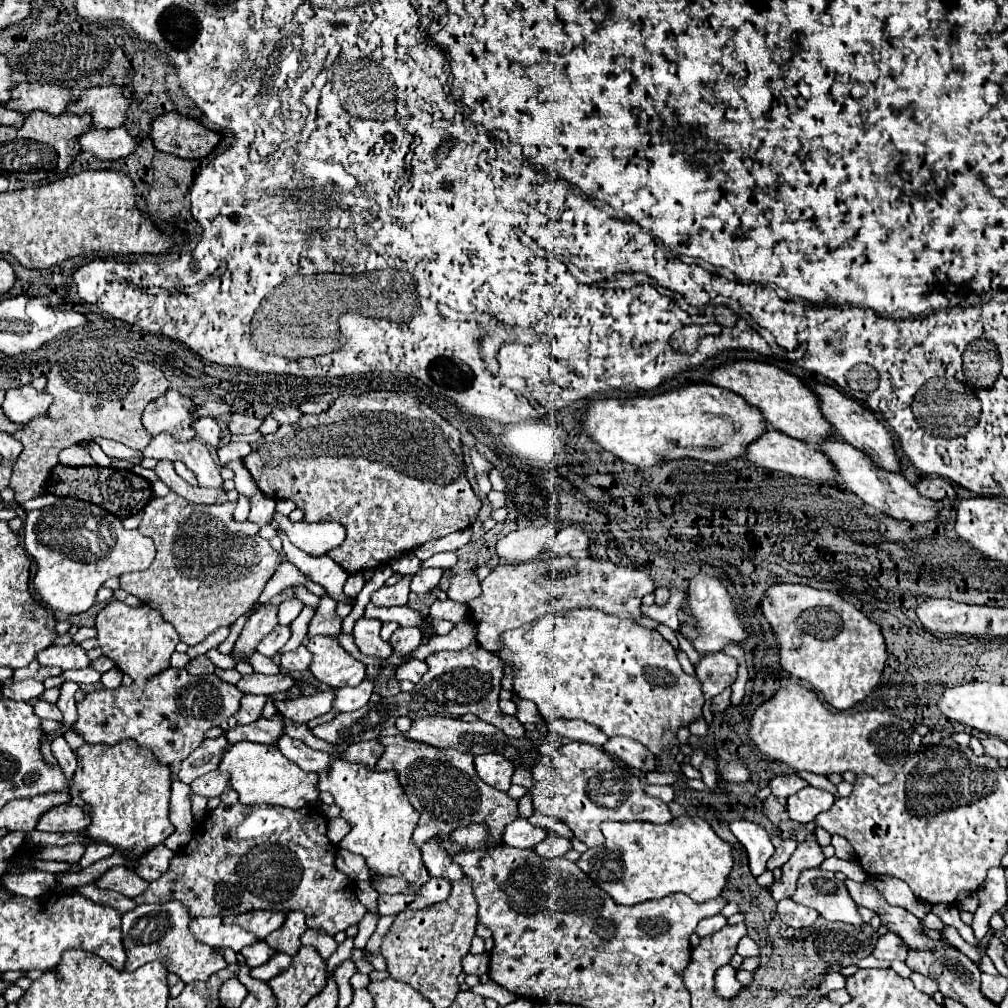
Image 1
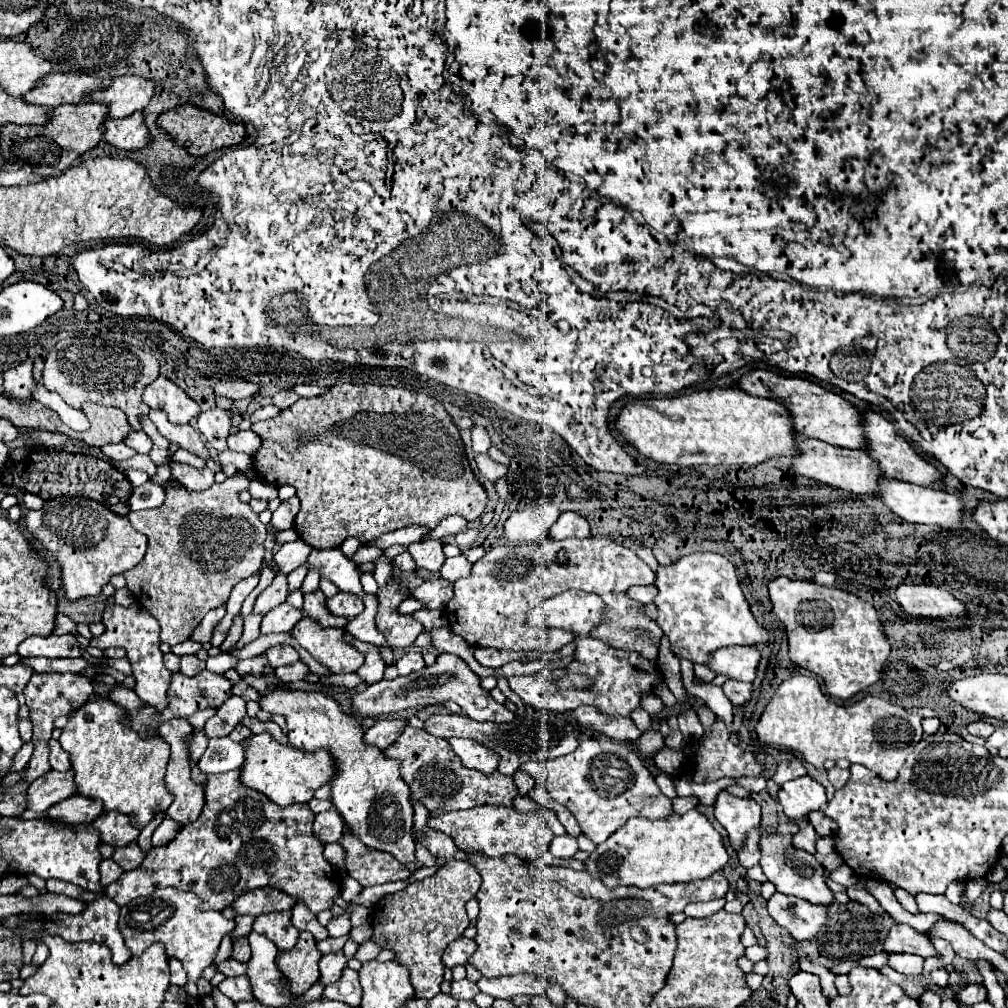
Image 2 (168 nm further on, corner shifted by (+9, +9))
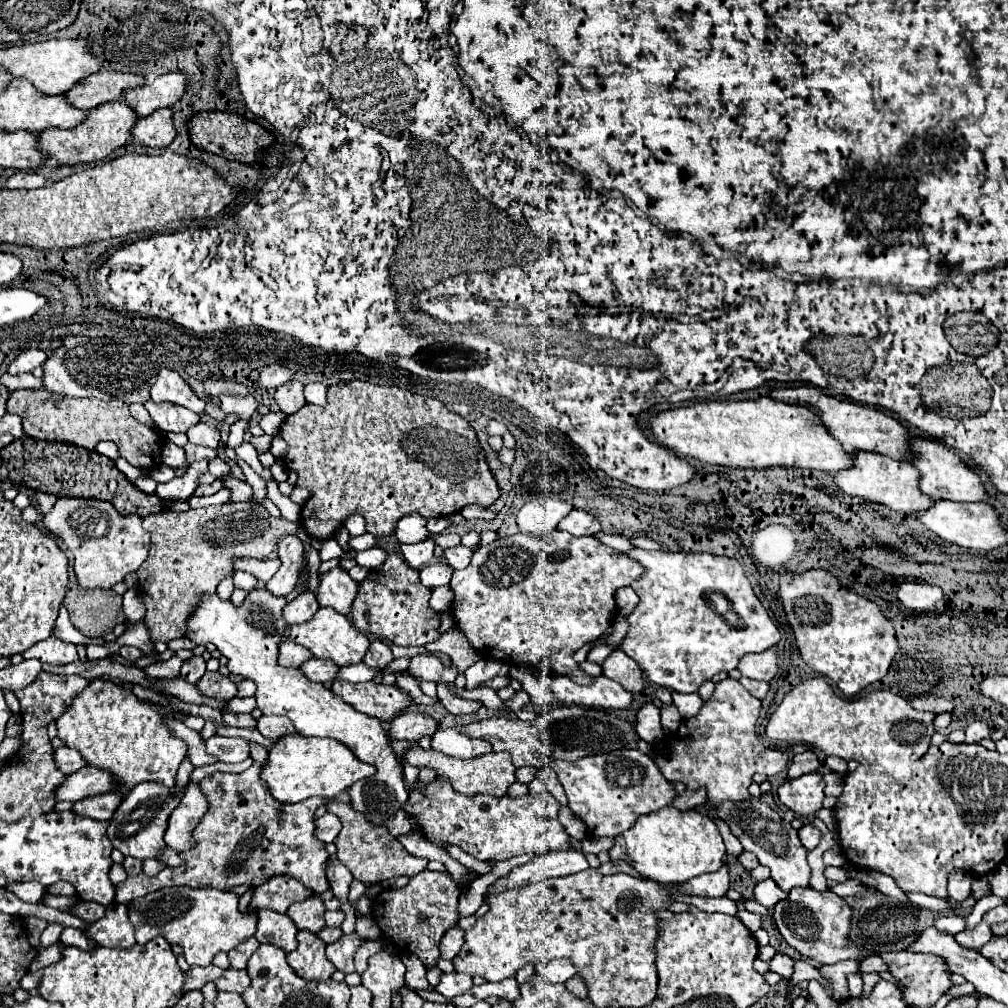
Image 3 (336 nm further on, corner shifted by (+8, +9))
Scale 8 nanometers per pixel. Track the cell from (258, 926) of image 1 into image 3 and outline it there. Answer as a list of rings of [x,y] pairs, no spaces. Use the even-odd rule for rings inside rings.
[[[277,875],[277,877],[261,883],[259,887],[253,887],[253,897],[251,897],[249,907],[287,913],[291,903],[303,901],[307,897],[311,897],[311,891],[305,889],[299,881],[295,881],[287,875]]]

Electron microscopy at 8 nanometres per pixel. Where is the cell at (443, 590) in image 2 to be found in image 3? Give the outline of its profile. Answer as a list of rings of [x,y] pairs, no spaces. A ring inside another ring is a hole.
[[[437,561],[437,563],[429,563],[427,567],[423,567],[423,569],[419,571],[421,583],[427,585],[427,589],[435,589],[435,587],[449,585],[451,573],[453,573],[453,571],[449,571],[447,565],[445,565],[445,563],[439,563],[439,561]]]

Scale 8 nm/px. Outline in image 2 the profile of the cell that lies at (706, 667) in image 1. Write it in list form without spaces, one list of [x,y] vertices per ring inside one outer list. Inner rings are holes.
[[[724,647],[712,653],[710,669],[716,673],[724,673],[736,681],[754,681],[756,669],[760,663],[758,647]]]

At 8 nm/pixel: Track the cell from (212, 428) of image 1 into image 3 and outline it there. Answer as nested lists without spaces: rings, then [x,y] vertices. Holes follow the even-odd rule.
[[[253,395],[247,397],[221,397],[221,409],[225,415],[237,415],[239,419],[251,419],[251,415],[257,411],[257,399]]]

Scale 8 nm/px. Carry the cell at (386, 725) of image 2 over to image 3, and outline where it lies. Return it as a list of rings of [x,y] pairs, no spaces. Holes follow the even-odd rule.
[[[405,711],[399,717],[393,717],[389,721],[389,739],[393,737],[395,741],[419,741],[425,735],[433,735],[437,731],[437,721],[417,713],[417,711]]]

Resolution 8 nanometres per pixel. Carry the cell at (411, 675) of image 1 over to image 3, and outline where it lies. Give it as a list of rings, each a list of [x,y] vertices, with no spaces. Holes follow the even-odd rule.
[[[435,655],[411,657],[407,671],[419,681],[439,681],[439,679],[443,679],[447,683],[453,683],[455,677],[457,677],[457,669],[455,667],[451,667],[451,669],[443,667],[443,663]]]

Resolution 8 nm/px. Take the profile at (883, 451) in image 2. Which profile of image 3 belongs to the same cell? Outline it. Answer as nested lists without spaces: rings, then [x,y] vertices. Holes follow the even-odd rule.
[[[913,437],[909,443],[909,463],[919,471],[919,489],[921,493],[935,499],[953,499],[953,501],[985,501],[987,493],[973,469],[969,469],[953,451],[943,447],[937,441],[923,437]]]

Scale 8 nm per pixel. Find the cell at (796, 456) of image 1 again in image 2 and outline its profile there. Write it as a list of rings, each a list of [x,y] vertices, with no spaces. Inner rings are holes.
[[[800,439],[800,455],[792,457],[792,469],[798,475],[804,475],[808,479],[820,481],[830,487],[838,487],[844,491],[850,491],[854,495],[878,495],[878,483],[884,477],[880,465],[876,459],[872,459],[866,451],[858,449],[844,449],[836,445],[828,445],[818,439]]]

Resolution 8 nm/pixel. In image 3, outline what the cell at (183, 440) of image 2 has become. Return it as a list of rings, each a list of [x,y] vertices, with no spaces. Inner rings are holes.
[[[147,401],[145,403],[149,415],[153,417],[153,421],[157,423],[157,427],[161,431],[173,431],[173,433],[187,433],[189,427],[199,423],[199,415],[179,407],[179,405],[171,405],[171,403],[153,403]]]

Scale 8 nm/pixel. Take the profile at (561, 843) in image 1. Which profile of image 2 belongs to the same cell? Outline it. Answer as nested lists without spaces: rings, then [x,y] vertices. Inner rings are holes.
[[[570,835],[554,836],[550,843],[550,853],[558,859],[572,859],[578,851],[578,843]]]

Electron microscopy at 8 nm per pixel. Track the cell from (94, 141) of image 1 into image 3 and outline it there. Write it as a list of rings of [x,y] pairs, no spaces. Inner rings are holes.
[[[157,109],[149,117],[139,119],[131,129],[131,141],[143,147],[167,147],[177,135],[171,123],[171,109]]]

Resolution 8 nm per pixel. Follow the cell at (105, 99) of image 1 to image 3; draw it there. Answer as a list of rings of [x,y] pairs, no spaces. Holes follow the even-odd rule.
[[[167,73],[159,75],[155,81],[145,83],[135,89],[127,89],[121,99],[133,105],[133,111],[139,117],[151,115],[155,109],[173,105],[185,91],[185,77],[181,73]]]

